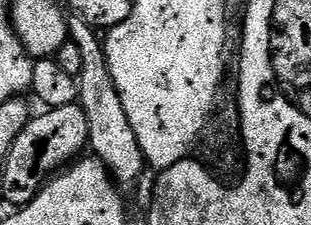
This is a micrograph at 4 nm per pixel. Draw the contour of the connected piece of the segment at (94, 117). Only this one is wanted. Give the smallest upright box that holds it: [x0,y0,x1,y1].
[68,16,147,187]

